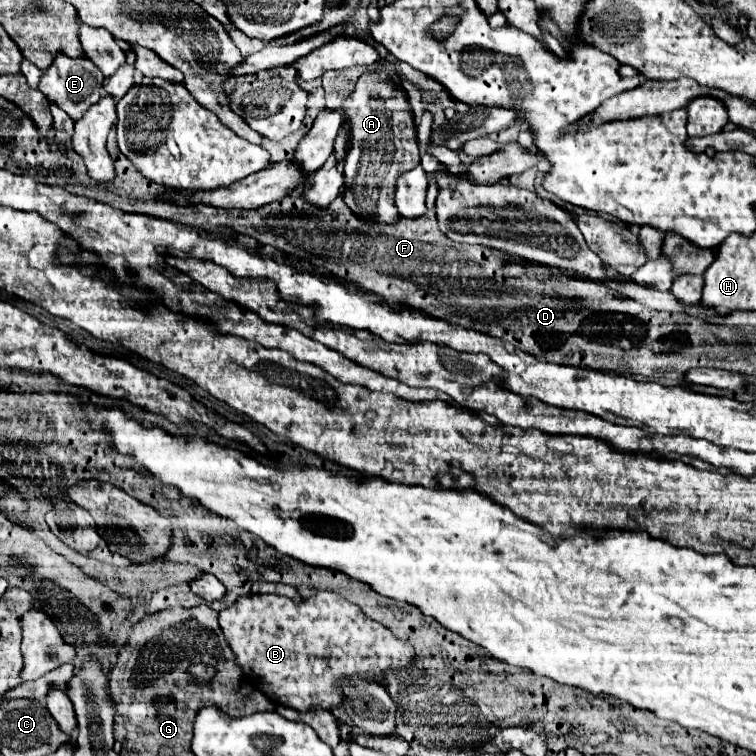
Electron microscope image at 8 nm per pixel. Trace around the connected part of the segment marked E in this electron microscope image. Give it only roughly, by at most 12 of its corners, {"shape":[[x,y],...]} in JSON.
{"shape":[[56,53],[38,89],[78,121],[102,99],[88,57]]}

